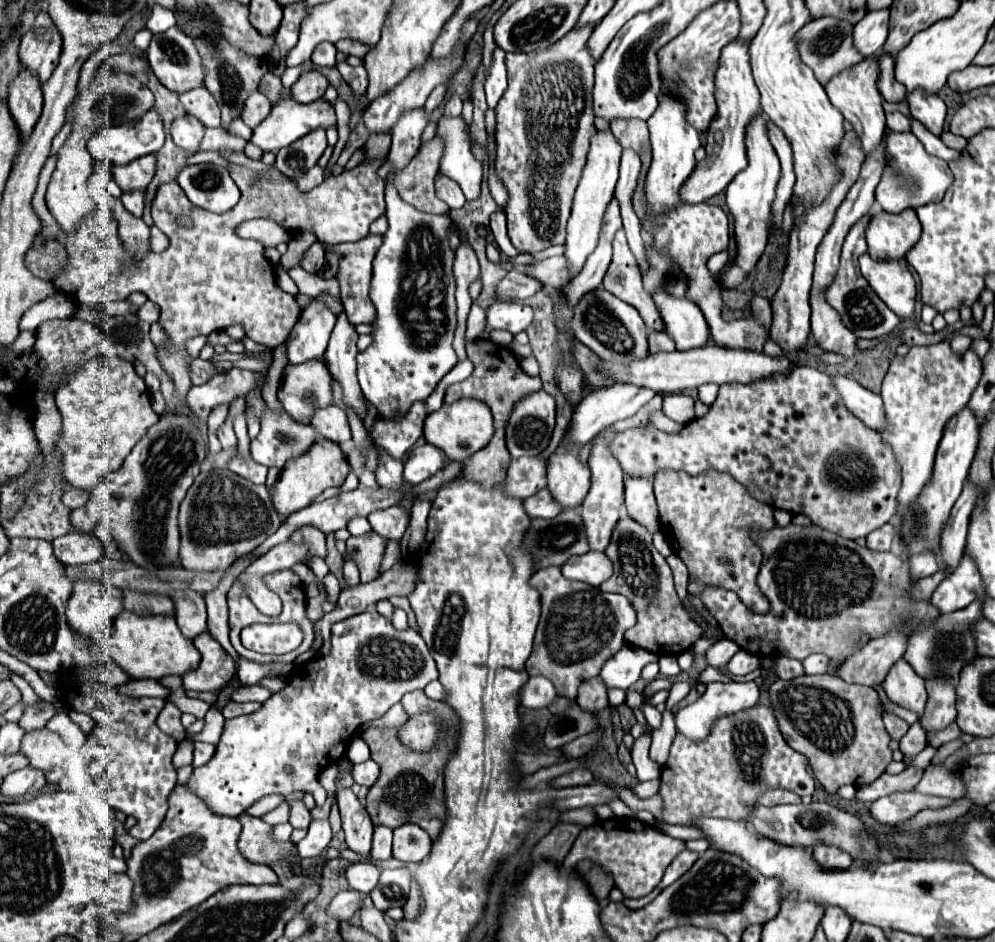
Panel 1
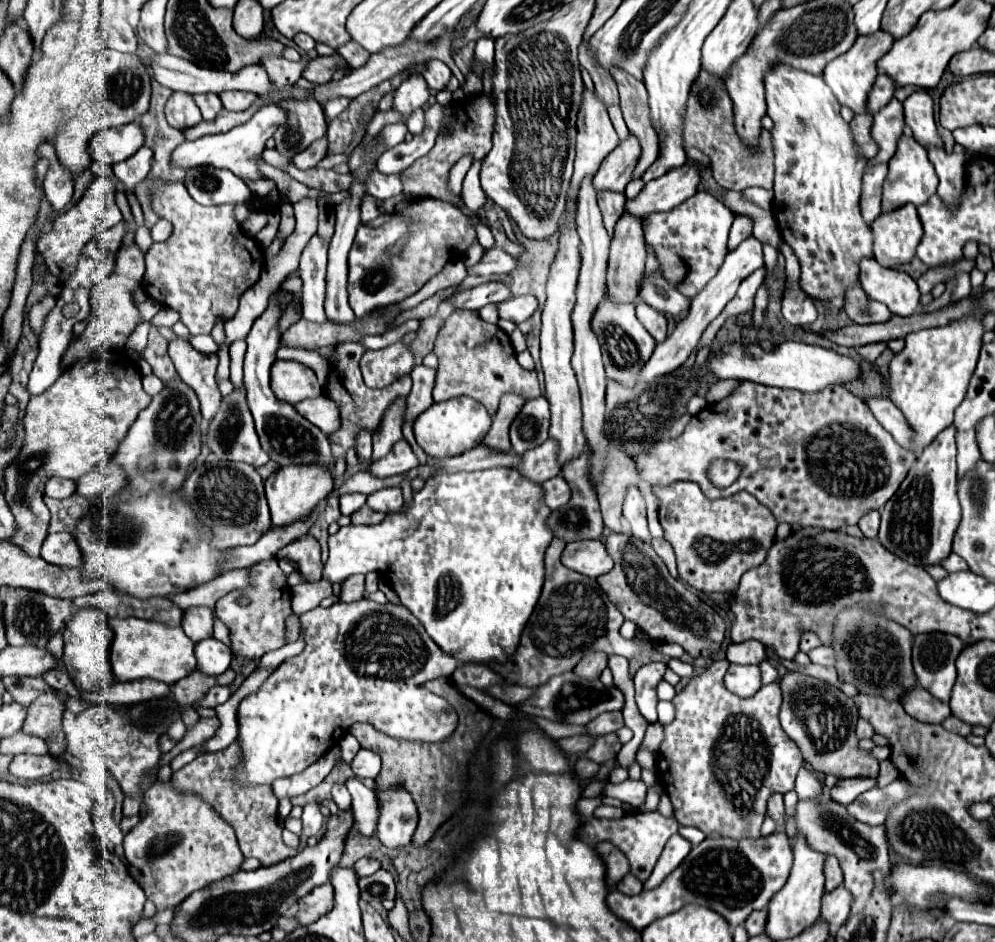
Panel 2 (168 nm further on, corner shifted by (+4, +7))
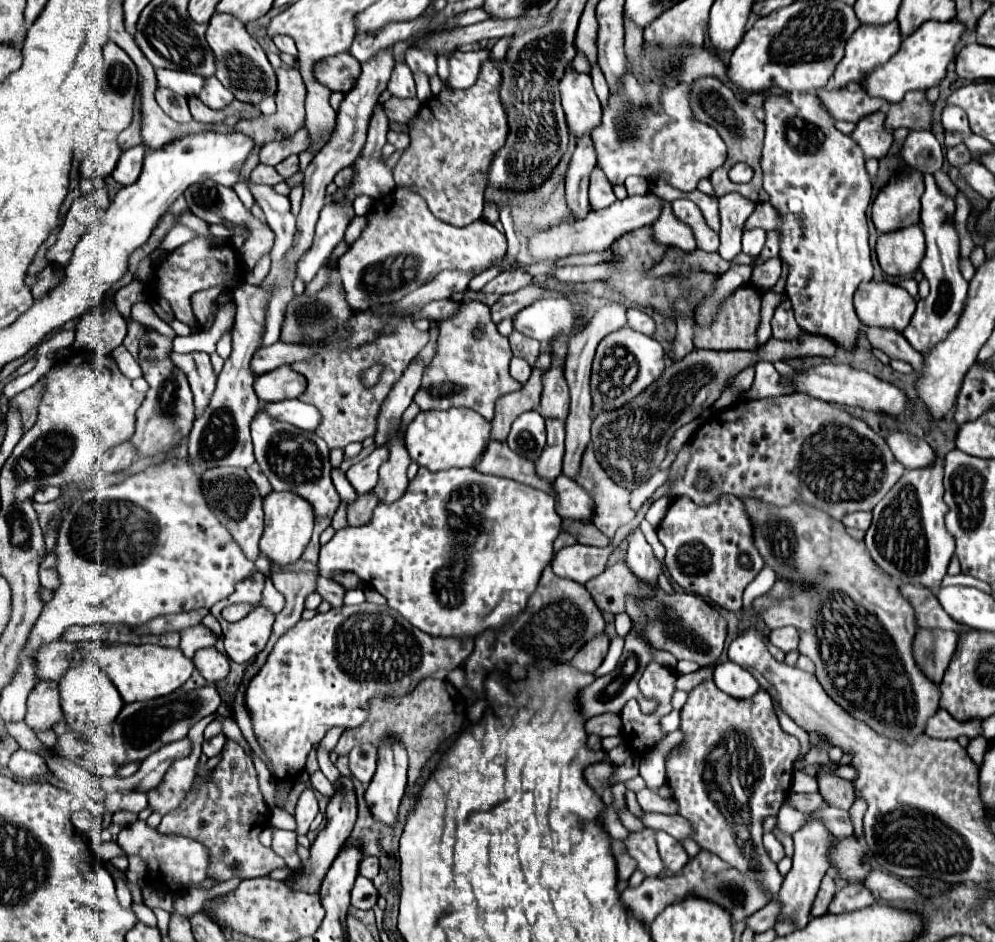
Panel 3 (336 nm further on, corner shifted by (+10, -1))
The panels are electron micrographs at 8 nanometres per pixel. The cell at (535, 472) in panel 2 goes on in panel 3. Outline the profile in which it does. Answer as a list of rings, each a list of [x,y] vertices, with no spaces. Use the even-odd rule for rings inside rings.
[[[546,419],[548,443],[536,461],[536,471],[542,477],[556,479],[562,473],[562,457],[564,457],[564,427],[562,419]]]

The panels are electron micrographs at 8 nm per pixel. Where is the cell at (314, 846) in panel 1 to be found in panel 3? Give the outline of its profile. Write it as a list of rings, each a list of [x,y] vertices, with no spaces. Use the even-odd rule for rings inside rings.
[[[308,787],[302,791],[302,795],[298,797],[298,803],[296,803],[296,823],[298,823],[296,833],[306,835],[308,827],[316,815],[318,815],[318,801],[316,801],[314,791]]]

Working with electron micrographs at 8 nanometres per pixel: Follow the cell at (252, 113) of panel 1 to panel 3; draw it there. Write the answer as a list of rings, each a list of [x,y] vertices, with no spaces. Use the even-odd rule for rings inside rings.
[[[208,77],[204,81],[206,83],[204,83],[198,99],[204,105],[208,105],[210,109],[222,109],[222,107],[226,107],[226,103],[232,103],[234,101],[234,95],[226,87],[222,87],[216,77]]]

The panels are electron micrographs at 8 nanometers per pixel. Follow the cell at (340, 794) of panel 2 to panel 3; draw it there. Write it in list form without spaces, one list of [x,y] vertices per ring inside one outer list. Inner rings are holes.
[[[322,771],[312,773],[312,775],[310,775],[310,783],[312,783],[312,787],[314,787],[316,791],[320,791],[322,795],[326,795],[326,797],[334,795],[334,785],[324,777]]]

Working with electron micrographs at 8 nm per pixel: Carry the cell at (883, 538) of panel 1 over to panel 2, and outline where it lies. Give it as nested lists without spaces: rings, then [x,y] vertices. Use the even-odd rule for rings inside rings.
[[[870,511],[868,515],[864,515],[864,519],[860,519],[858,523],[860,531],[864,533],[864,537],[878,537],[878,527],[880,527],[880,513],[878,511]]]

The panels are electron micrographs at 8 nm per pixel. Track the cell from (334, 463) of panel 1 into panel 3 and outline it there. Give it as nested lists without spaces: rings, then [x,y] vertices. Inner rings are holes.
[[[272,491],[264,499],[264,535],[260,539],[260,551],[278,565],[296,563],[306,549],[314,527],[312,507],[294,493],[276,493]]]

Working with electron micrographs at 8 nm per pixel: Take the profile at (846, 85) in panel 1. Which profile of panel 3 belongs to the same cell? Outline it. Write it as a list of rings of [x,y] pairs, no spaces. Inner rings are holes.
[[[898,23],[886,25],[860,25],[848,39],[846,53],[834,71],[836,87],[844,87],[850,81],[860,83],[862,77],[876,65],[886,63],[902,43]]]

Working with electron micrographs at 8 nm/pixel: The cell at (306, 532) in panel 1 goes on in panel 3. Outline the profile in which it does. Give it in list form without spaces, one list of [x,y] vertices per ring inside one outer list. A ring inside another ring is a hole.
[[[274,573],[272,575],[274,587],[284,595],[286,605],[284,609],[276,615],[274,621],[274,633],[270,635],[266,647],[262,653],[256,655],[256,659],[248,665],[248,669],[244,671],[244,679],[242,685],[248,685],[248,681],[256,675],[256,671],[262,667],[262,663],[266,661],[266,655],[272,651],[274,643],[278,641],[278,637],[282,637],[290,627],[294,627],[300,621],[300,615],[304,611],[304,599],[314,591],[316,587],[316,575],[314,573]]]

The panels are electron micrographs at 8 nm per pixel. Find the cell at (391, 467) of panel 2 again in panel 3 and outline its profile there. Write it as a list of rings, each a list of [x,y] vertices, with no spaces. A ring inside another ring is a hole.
[[[376,447],[368,457],[364,457],[360,463],[352,465],[346,471],[346,479],[354,487],[358,495],[370,493],[378,483],[378,467],[388,459],[386,447]]]

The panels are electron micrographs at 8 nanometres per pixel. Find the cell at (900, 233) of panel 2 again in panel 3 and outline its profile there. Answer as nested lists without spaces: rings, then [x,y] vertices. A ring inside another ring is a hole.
[[[910,225],[894,233],[884,233],[876,243],[876,255],[882,271],[894,277],[914,273],[924,259],[924,251],[926,243],[918,225]]]

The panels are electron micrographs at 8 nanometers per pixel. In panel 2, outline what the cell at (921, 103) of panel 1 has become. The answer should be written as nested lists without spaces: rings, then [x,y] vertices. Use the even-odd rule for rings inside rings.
[[[924,89],[914,91],[906,101],[904,101],[904,113],[906,113],[906,123],[914,131],[914,139],[928,147],[932,143],[942,145],[942,139],[936,133],[936,121],[934,121],[934,101],[932,95]]]

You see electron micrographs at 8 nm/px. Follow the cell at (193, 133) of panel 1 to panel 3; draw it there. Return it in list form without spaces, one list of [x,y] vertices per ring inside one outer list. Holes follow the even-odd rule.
[[[158,87],[156,89],[156,101],[162,107],[162,111],[168,117],[172,117],[176,123],[188,123],[188,121],[192,121],[186,97],[182,97],[182,95],[178,95],[178,93],[170,91],[170,89]]]

